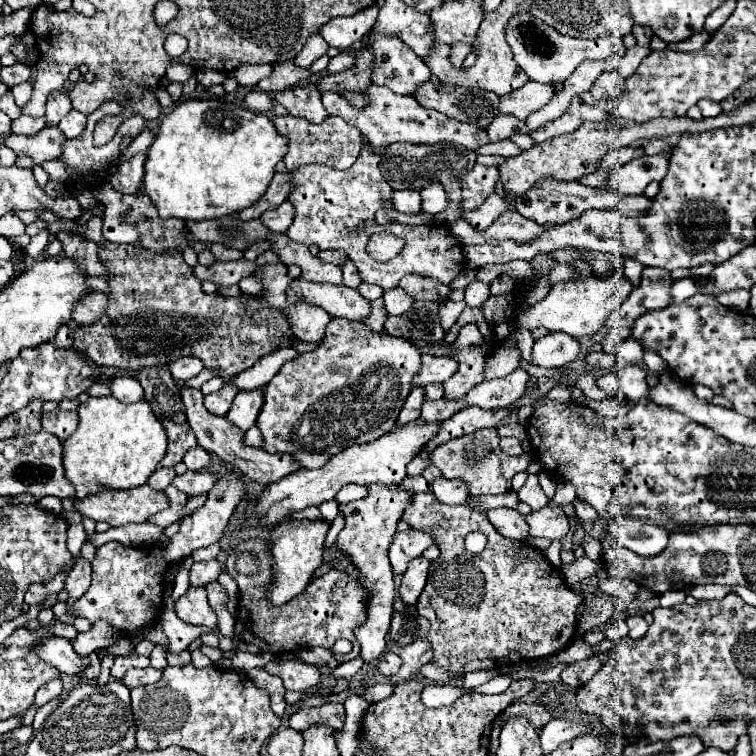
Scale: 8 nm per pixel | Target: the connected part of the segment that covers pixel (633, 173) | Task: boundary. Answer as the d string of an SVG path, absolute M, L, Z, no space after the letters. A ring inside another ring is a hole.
M659 153L653 157L641 155L611 171L609 179L601 185L609 191L617 191L621 197L641 195L651 181L661 181L667 175L671 153Z

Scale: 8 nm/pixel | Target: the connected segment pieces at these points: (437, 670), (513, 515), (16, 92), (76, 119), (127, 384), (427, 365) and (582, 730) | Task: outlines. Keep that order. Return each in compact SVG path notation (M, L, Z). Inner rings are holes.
M433 663L424 665L419 674L437 683L446 683L450 680L448 672Z
M489 509L485 511L487 519L493 523L493 527L503 535L503 537L509 537L509 539L527 539L529 535L529 529L527 529L527 523L525 523L525 517L515 511L515 509Z
M25 81L25 83L21 83L21 85L15 85L15 87L11 89L11 93L13 93L13 97L15 97L15 103L17 103L19 107L23 107L23 105L31 99L31 91L33 91L33 85L31 85L29 81Z
M71 109L61 121L59 121L59 129L63 131L63 135L67 139L73 139L73 137L79 137L85 129L85 123L87 123L87 117L75 109Z
M115 377L111 379L111 391L113 391L113 397L123 401L123 403L135 403L135 401L141 401L143 399L143 387L139 385L139 381L135 381L135 377Z
M421 355L421 369L415 375L415 385L429 385L429 383L443 383L447 377L455 373L457 365L449 357L435 357L435 355Z
M551 719L543 729L541 729L541 749L543 753L551 753L557 749L561 743L567 743L575 737L581 737L591 731L591 725L579 723L579 721L567 721L567 719Z

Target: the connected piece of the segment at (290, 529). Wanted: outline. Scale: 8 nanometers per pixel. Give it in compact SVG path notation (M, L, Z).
M287 521L277 525L267 539L269 553L273 557L273 583L267 589L267 601L273 605L283 605L291 601L309 585L313 571L321 565L323 559L323 541L329 531L327 521Z

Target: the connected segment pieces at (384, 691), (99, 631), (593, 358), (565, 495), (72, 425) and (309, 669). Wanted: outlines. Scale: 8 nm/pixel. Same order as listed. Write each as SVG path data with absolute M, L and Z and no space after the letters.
M381 683L381 685L367 687L361 697L363 697L367 703L375 703L375 701L383 701L383 699L387 699L387 697L391 697L391 695L393 695L393 685L391 685L391 683Z
M97 621L91 625L89 631L77 635L77 639L73 641L73 649L81 655L89 655L97 649L111 647L119 639L121 639L121 633L115 627L107 625L107 621Z
M601 351L601 353L587 353L585 361L593 369L611 369L617 363L617 355L609 355L605 351Z
M569 481L569 483L559 483L557 485L557 493L553 497L553 503L555 505L563 505L563 503L571 503L575 499L575 485Z
M55 409L51 413L43 413L43 431L57 435L61 441L65 441L77 429L77 423L79 419L75 411Z
M299 659L273 661L273 663L267 663L265 669L271 675L281 677L287 691L299 691L299 693L303 693L309 687L319 685L319 681L321 681L321 673L317 671L317 667L301 663Z

